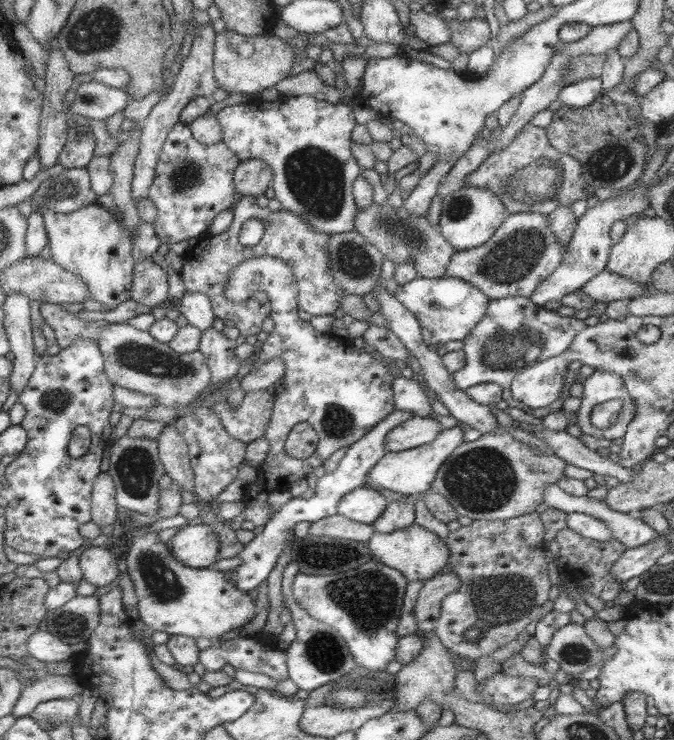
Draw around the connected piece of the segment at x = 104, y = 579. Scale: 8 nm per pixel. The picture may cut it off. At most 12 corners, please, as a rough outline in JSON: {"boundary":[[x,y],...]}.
{"boundary":[[103,545],[78,556],[82,578],[98,587],[116,581],[122,568]]}

